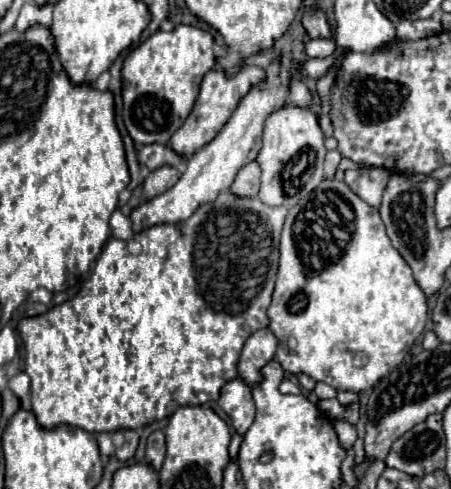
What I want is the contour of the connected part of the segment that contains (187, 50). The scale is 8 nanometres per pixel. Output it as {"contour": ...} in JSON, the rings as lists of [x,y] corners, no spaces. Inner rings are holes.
{"contour":[[[177,26],[171,32],[155,32],[141,42],[123,64],[123,122],[137,144],[167,144],[173,132],[189,116],[201,76],[215,68],[213,36],[195,26]]]}

